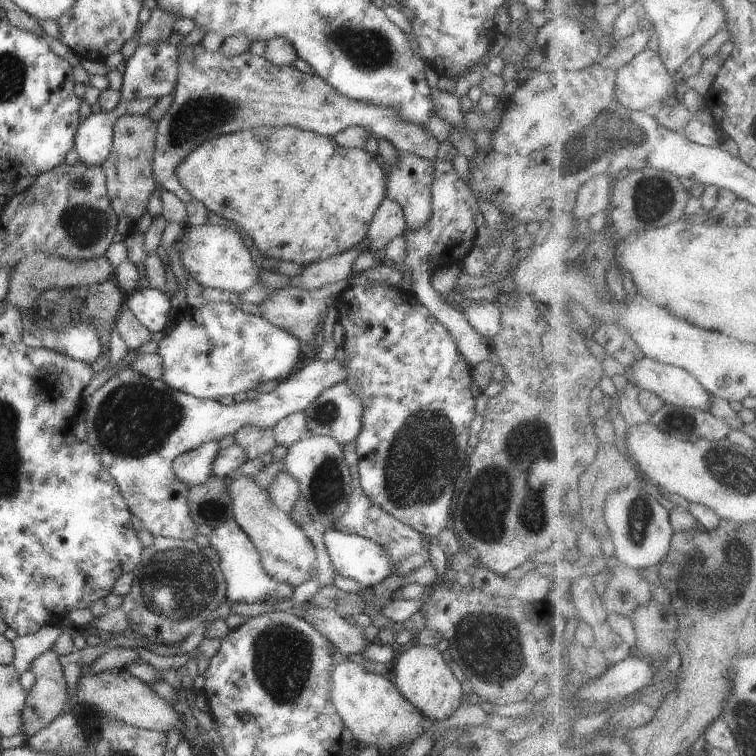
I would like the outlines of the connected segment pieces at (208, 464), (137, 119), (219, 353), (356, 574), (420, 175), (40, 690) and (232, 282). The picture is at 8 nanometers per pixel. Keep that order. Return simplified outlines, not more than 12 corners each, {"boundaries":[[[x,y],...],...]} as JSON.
{"boundaries":[[[220,442],[177,457],[176,477],[190,488],[213,476]],[[126,114],[101,165],[125,237],[156,191],[157,123]],[[234,304],[185,306],[156,353],[200,399],[256,391],[302,364],[290,332]],[[334,528],[324,544],[334,571],[373,588],[393,574],[386,550]],[[399,152],[386,165],[387,198],[408,231],[431,218],[435,164]],[[50,650],[30,666],[36,683],[22,710],[23,741],[63,712],[68,684]],[[185,226],[180,259],[202,287],[242,295],[262,268],[236,229]]]}

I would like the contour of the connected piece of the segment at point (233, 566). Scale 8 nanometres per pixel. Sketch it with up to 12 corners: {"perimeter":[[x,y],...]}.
{"perimeter":[[234,519],[212,529],[226,600],[290,600]]}

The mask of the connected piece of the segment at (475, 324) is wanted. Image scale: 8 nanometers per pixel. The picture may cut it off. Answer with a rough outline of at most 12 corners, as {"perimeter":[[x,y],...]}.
{"perimeter":[[472,301],[463,310],[468,323],[483,336],[502,327],[503,301]]}

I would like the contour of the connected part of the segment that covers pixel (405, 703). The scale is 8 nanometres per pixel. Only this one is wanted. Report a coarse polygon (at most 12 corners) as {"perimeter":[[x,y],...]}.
{"perimeter":[[349,658],[329,673],[353,746],[411,744],[424,716],[390,676]]}

